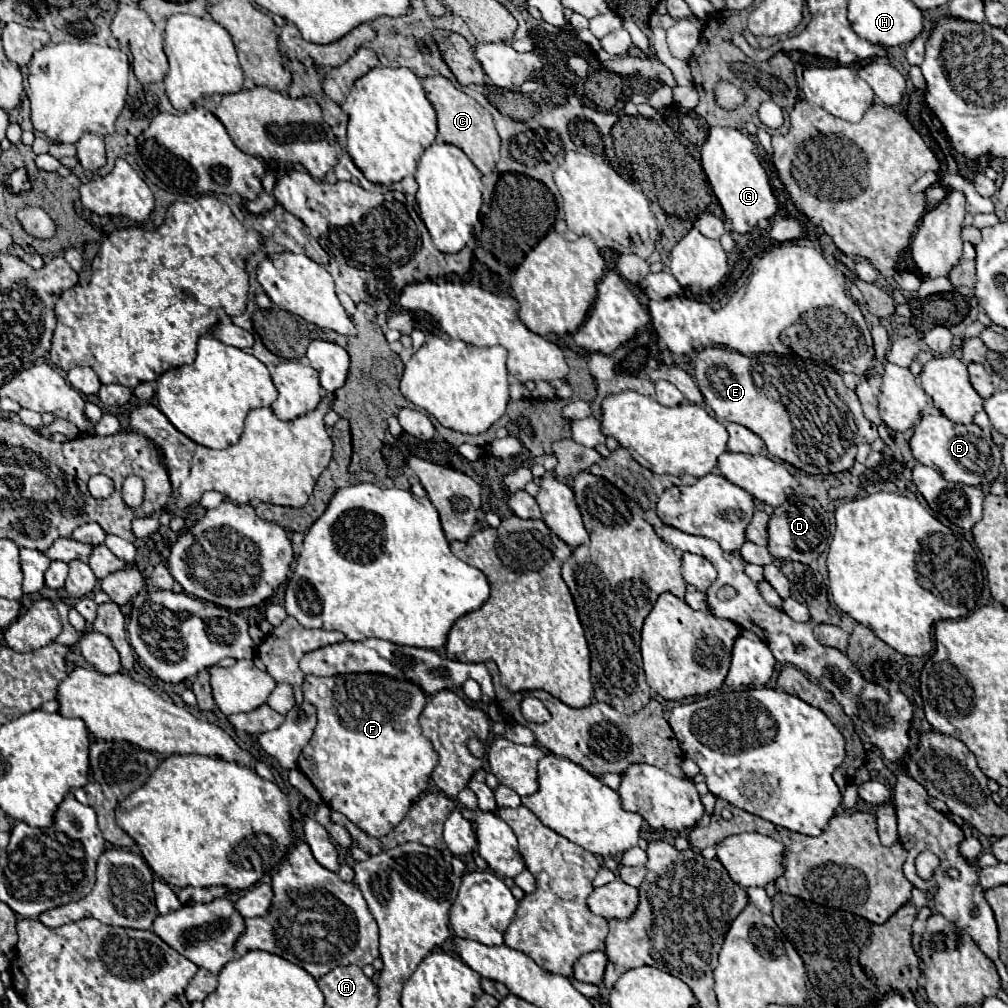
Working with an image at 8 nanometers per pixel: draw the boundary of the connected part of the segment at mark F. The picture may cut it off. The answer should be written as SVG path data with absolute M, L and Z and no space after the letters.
M345 673L333 677L307 675L301 689L305 701L317 707L315 733L299 759L301 773L309 777L329 807L341 811L367 835L383 837L391 833L405 819L411 803L427 789L439 761L433 743L419 727L419 715L427 703L425 691L411 681L383 673Z

